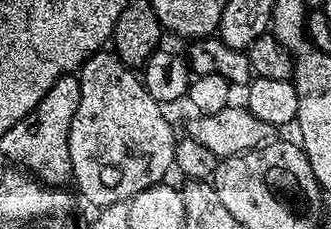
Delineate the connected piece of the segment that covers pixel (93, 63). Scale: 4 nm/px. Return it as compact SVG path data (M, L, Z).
M101 49L99 51L94 52L90 58L88 58L82 66L80 66L80 70L78 72L78 78L80 80L80 88L82 89L82 101L78 101L78 113L74 113L74 121L70 121L70 165L72 166L72 183L74 184L75 190L78 192L80 190L80 195L85 199L86 202L92 206L92 209L99 209L101 207L105 207L106 205L114 205L115 203L128 203L136 194L142 193L143 190L150 189L152 186L158 186L163 184L165 180L169 177L168 170L171 172L174 167L174 149L176 148L176 140L178 138L177 132L172 132L172 123L170 120L164 116L165 108L158 101L154 101L154 97L150 97L150 93L146 93L146 89L144 88L144 80L141 78L139 74L133 68L127 67L124 62L117 57L115 50L112 49Z

